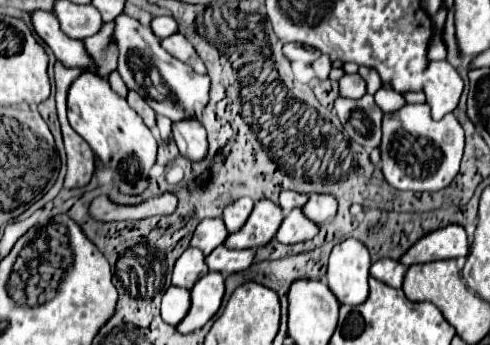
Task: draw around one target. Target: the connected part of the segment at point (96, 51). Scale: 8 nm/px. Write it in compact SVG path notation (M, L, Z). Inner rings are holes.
M112 22L104 24L98 34L84 40L84 46L92 58L92 70L102 78L108 78L116 70L116 44L112 40Z

